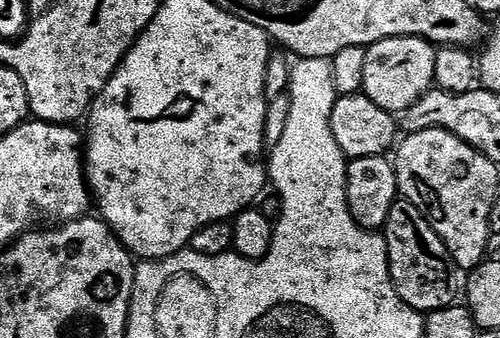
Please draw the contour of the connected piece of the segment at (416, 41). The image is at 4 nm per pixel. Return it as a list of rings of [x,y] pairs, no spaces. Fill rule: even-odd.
[[[417,35],[390,37],[378,41],[366,50],[363,94],[367,95],[370,101],[374,101],[374,105],[395,112],[405,105],[418,102],[433,86],[435,64],[436,51],[433,44]]]

